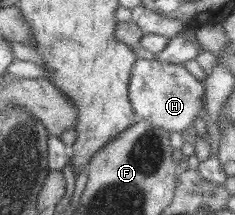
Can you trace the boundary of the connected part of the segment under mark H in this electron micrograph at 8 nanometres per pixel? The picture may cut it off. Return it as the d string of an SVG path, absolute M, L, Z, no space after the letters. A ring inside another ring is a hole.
M152 57L137 58L132 66L127 94L135 115L135 122L146 120L152 125L165 129L168 133L181 132L193 123L197 115L202 116L198 111L202 93L202 84L186 72L183 64L162 63Z

